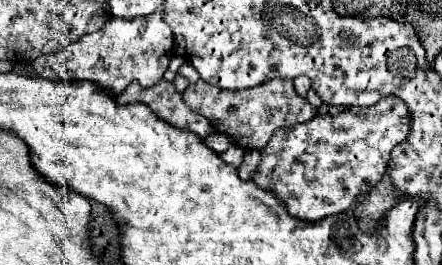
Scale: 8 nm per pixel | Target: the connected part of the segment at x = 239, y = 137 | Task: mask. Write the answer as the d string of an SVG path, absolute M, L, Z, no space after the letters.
M202 80L196 84L190 84L182 100L192 108L194 112L206 116L212 124L212 128L220 134L226 134L232 138L238 146L244 146L246 150L262 150L264 144L270 140L270 136L280 128L294 128L300 122L310 120L316 110L308 104L308 100L302 100L294 92L294 84L290 80L270 80L270 84L260 84L258 88L232 92L232 90L220 90L214 88Z

